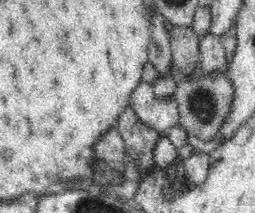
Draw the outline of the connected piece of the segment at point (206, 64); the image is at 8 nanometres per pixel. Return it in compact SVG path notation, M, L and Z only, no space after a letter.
M210 33L203 34L199 38L200 63L197 65L195 72L184 79L198 79L198 77L219 71L226 65L226 53L224 52L224 46L222 46L223 40L220 38L221 36Z

